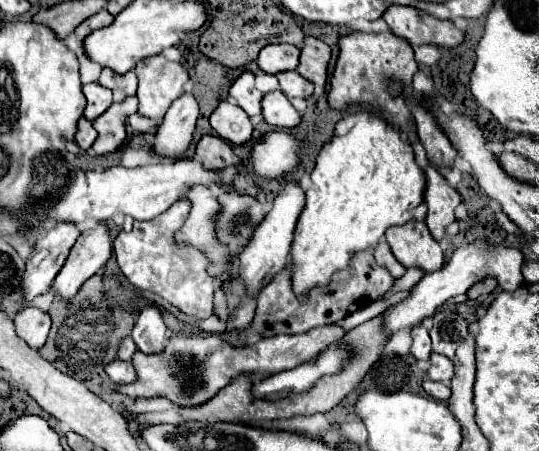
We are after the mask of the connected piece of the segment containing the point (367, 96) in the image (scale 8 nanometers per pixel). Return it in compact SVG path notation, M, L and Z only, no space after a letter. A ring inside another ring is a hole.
M392 31L386 33L352 33L340 39L340 57L330 81L328 105L332 109L344 109L346 103L368 103L370 109L382 115L390 115L390 123L400 129L410 143L418 143L418 135L412 131L412 115L408 109L408 95L412 93L412 75L418 71L414 51L408 41L396 37ZM398 81L402 85L400 95L392 95L388 83Z

